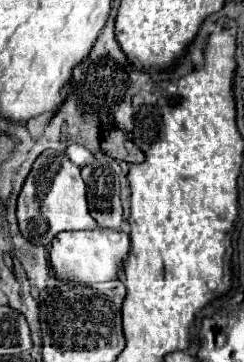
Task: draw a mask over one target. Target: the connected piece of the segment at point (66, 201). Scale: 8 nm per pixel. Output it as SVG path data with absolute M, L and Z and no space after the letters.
M44 151L32 165L22 191L18 195L18 225L22 235L42 247L50 247L52 239L70 229L96 229L96 221L90 217L86 203L86 185L80 177L80 169L64 155L56 151Z

